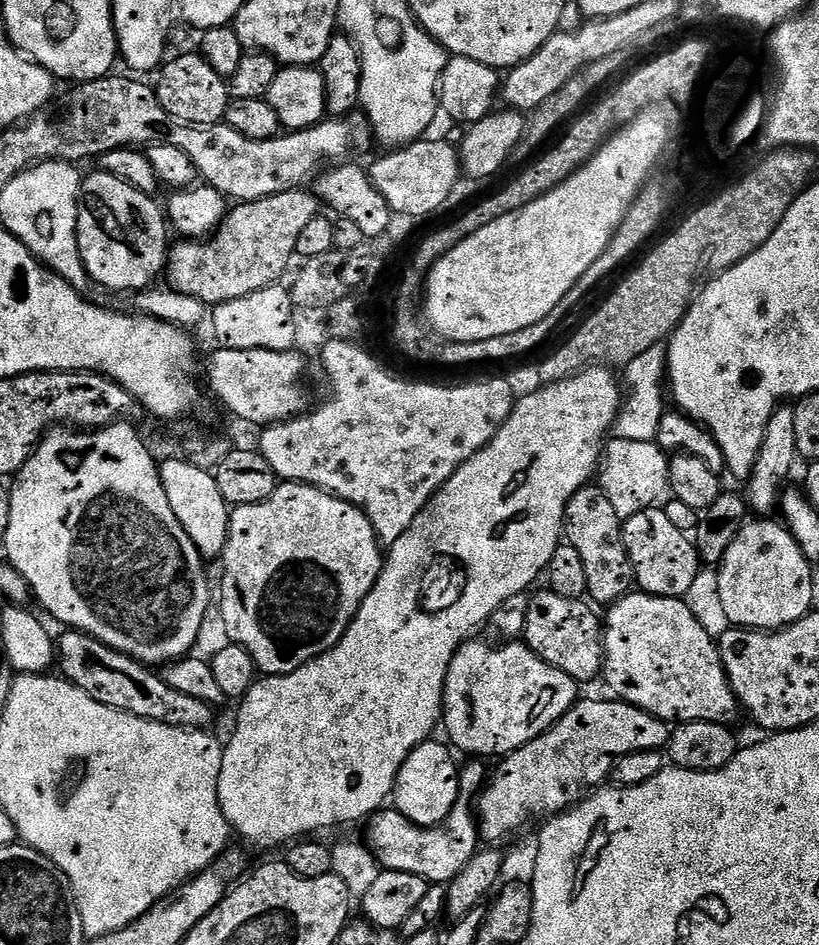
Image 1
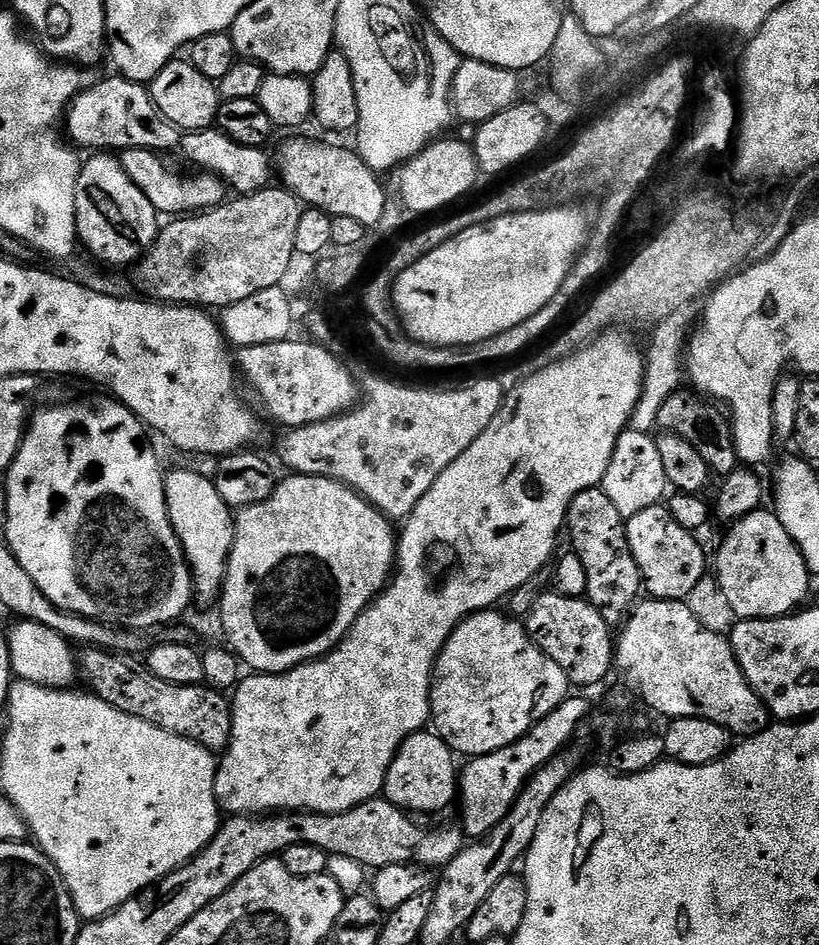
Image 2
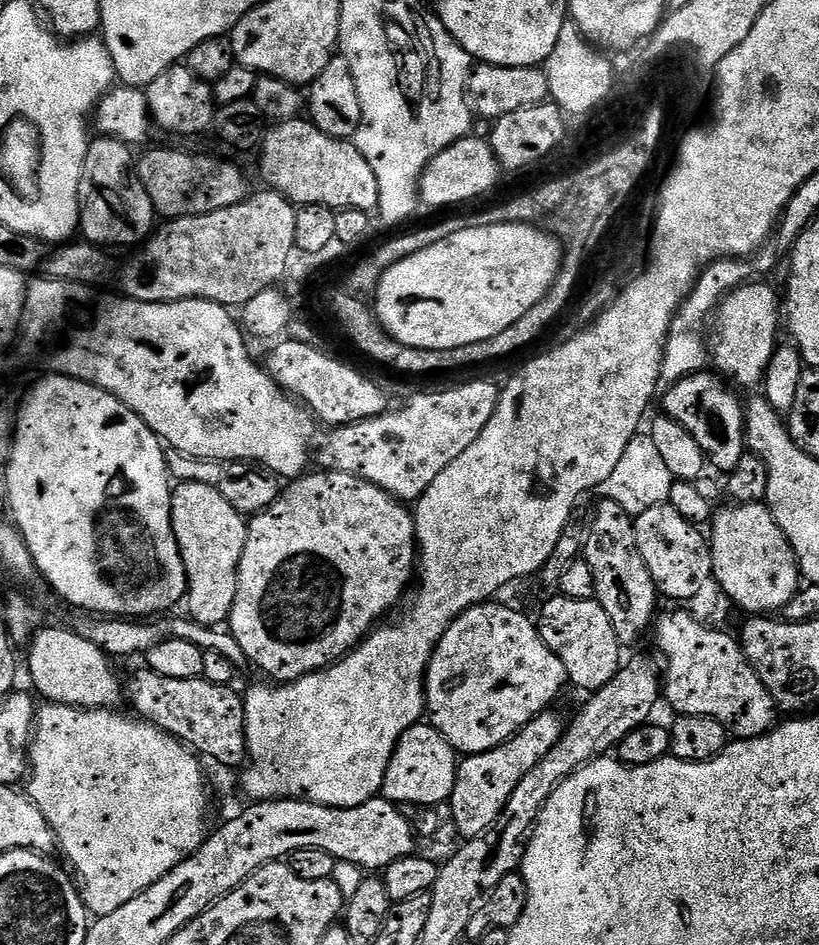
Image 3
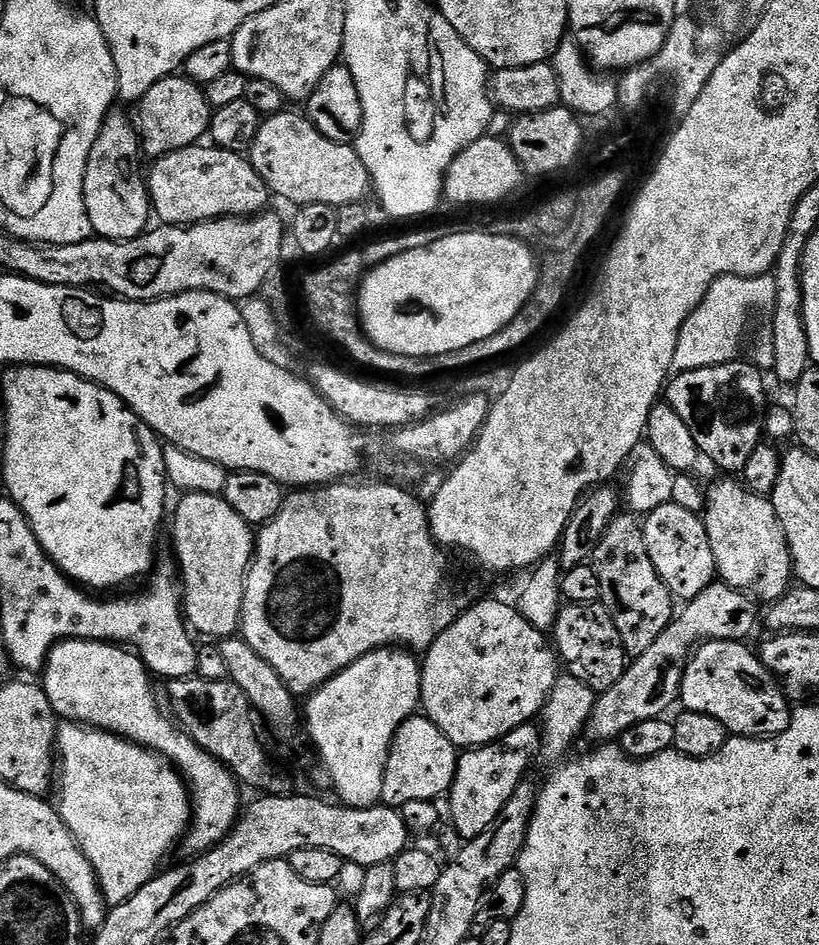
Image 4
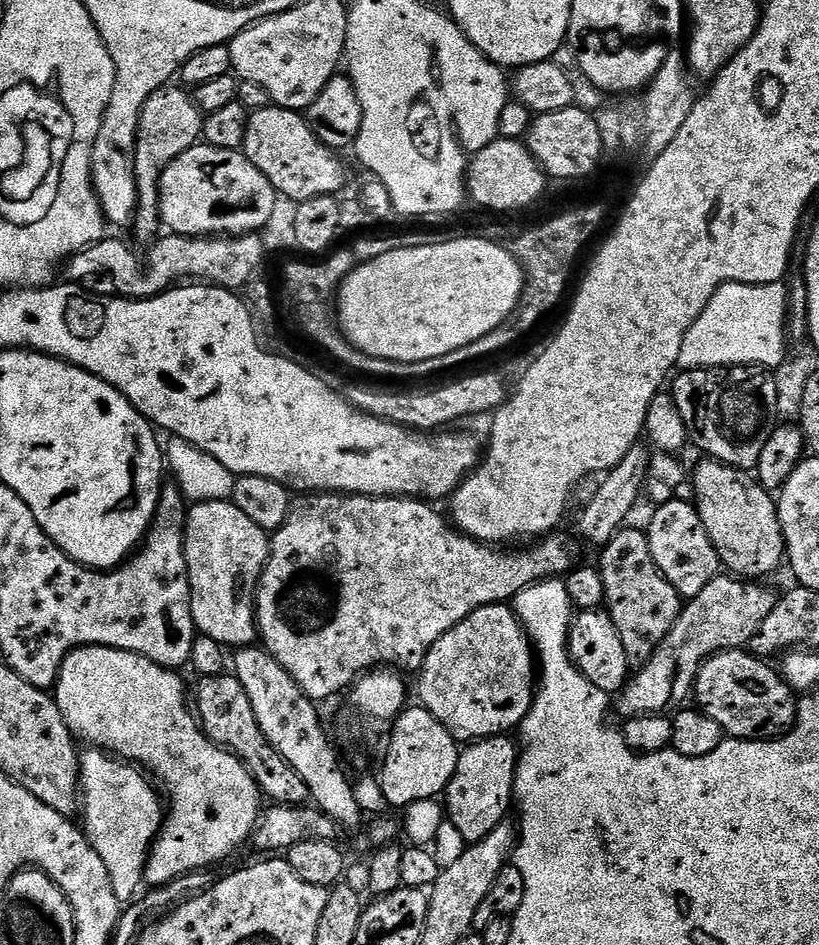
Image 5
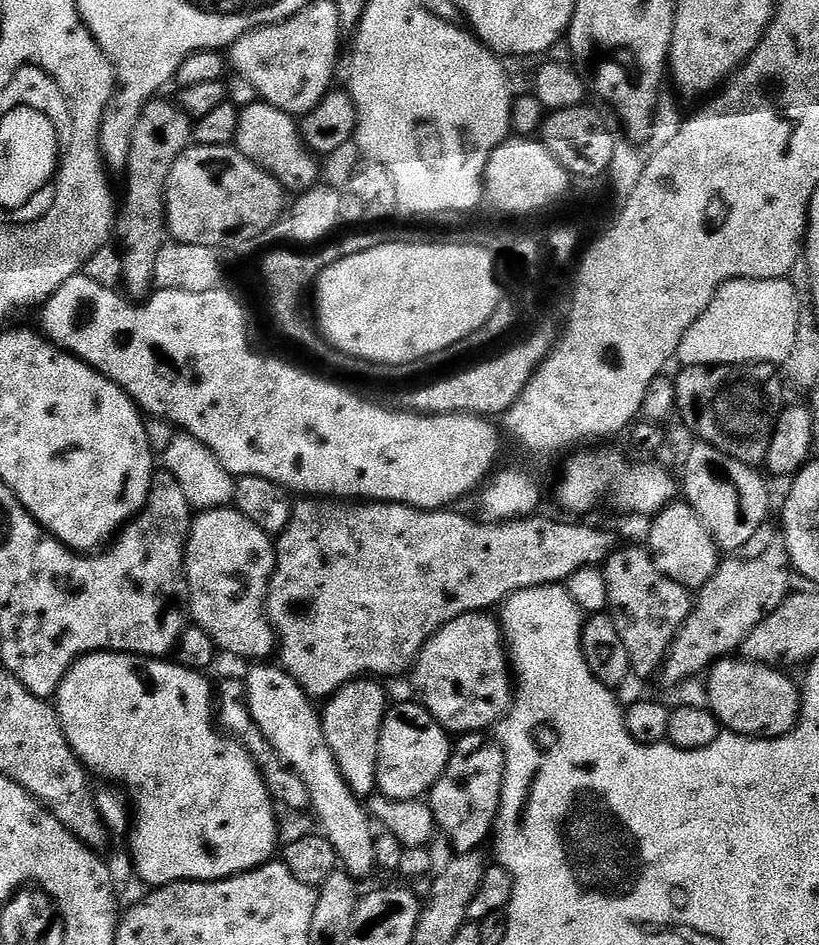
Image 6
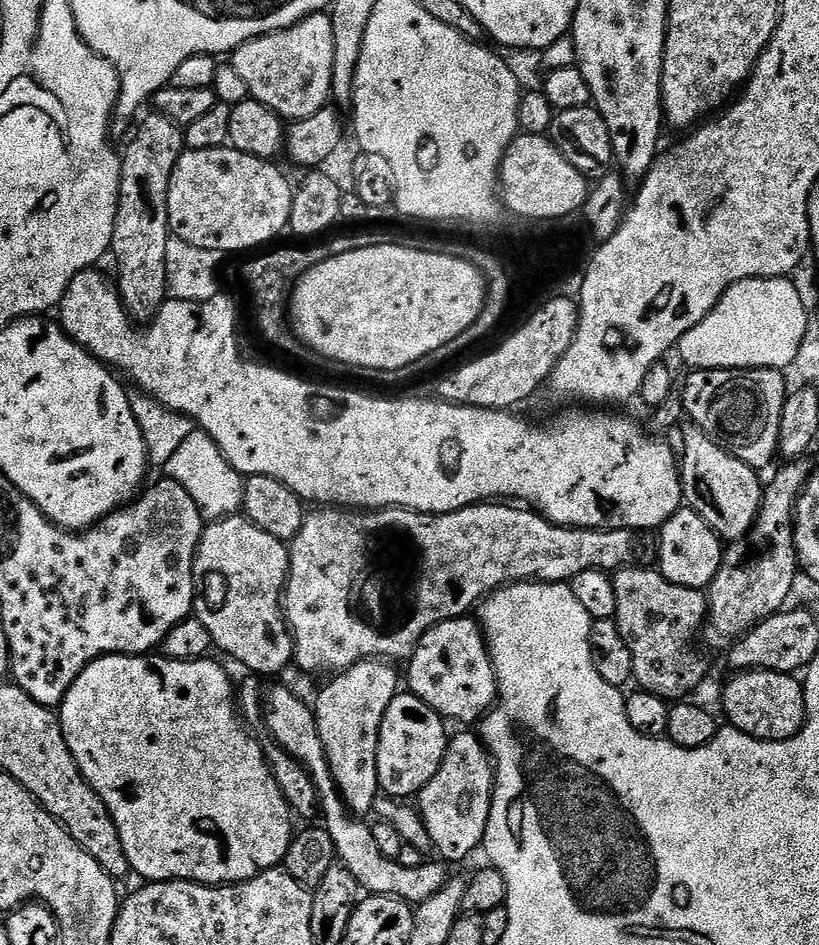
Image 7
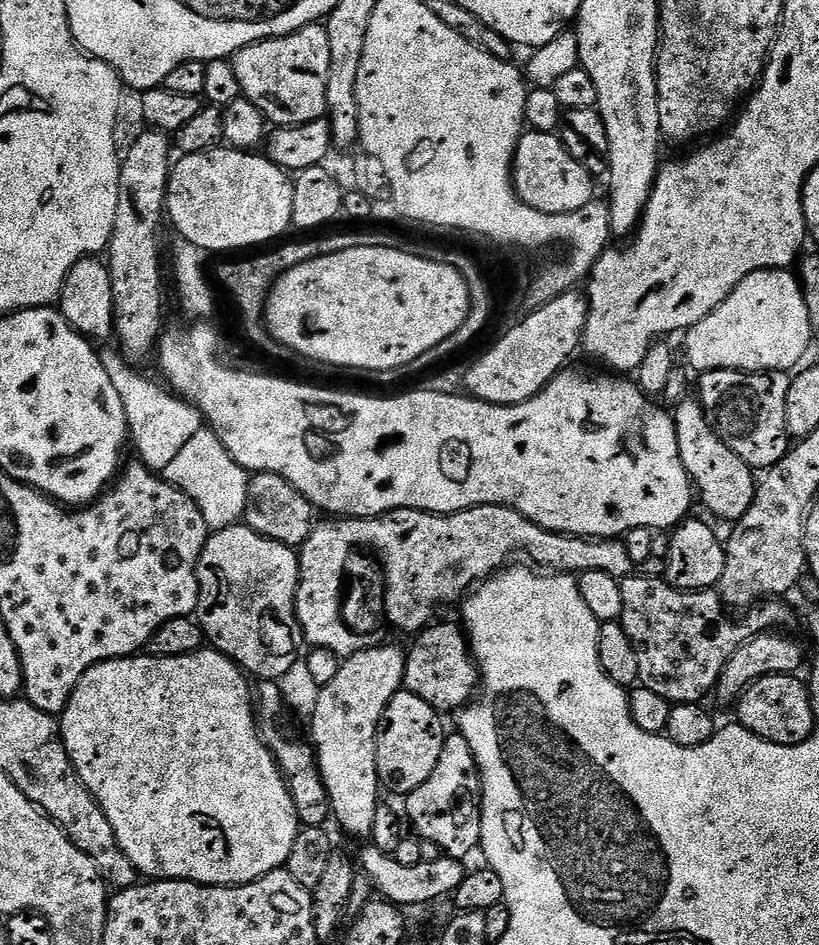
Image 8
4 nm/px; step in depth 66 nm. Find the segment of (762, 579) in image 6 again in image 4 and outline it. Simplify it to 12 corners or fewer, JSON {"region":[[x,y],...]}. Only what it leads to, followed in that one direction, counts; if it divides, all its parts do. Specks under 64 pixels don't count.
{"region":[[713,582],[599,693],[586,725],[616,742],[680,699],[709,640],[747,641],[757,601]]}

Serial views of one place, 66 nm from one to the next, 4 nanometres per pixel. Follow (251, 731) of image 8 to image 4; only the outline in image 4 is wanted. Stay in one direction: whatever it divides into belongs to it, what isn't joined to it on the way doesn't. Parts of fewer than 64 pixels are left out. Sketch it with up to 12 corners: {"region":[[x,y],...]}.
{"region":[[54,645],[42,673],[61,721],[157,752],[190,789],[182,848],[208,852],[242,812],[223,762],[160,709],[135,651]]}

